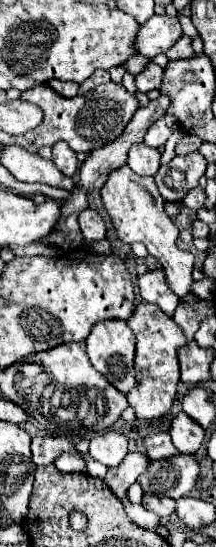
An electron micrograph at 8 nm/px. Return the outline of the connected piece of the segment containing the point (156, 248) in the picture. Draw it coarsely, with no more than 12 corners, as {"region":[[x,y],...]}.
{"region":[[128,166],[100,188],[118,238],[142,242],[182,302],[194,256],[176,246],[152,176]]}

